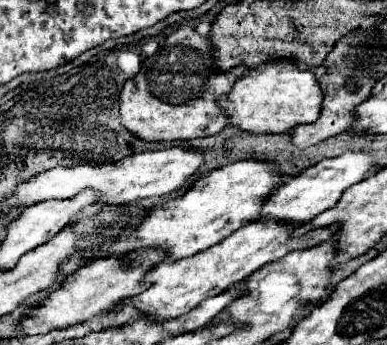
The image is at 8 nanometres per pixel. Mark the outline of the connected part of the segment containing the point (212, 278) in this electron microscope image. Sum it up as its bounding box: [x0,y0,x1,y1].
[121,221,335,321]

